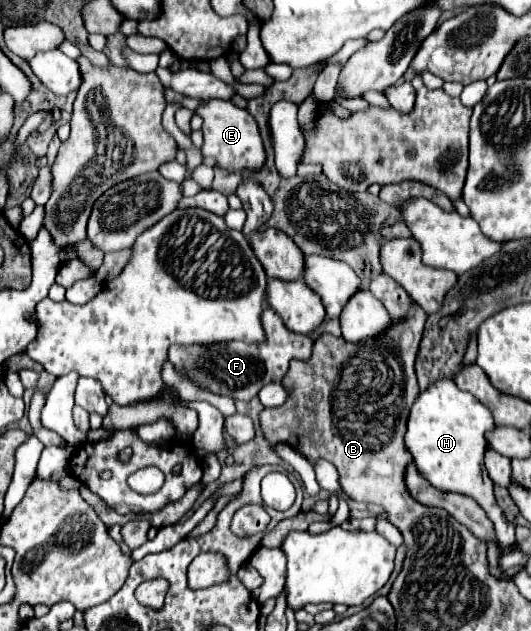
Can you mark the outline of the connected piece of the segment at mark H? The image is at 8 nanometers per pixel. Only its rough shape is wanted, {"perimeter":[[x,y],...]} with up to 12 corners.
{"perimeter":[[453,380],[411,408],[405,444],[425,478],[471,496],[499,550],[515,526],[485,468],[491,412]]}

